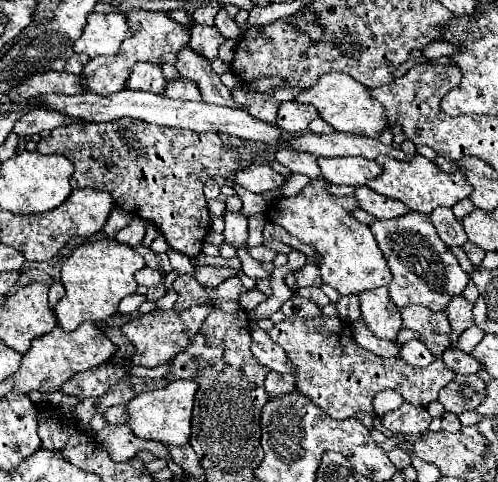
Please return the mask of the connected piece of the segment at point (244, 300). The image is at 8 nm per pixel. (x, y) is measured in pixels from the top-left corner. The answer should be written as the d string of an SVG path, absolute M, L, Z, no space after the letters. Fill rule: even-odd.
M248 290L248 292L244 292L242 296L240 296L240 306L242 308L246 308L246 310L254 310L260 302L264 302L266 300L266 296L260 292L260 290Z

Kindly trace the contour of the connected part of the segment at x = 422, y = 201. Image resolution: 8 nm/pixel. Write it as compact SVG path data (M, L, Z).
M416 156L412 162L398 162L398 160L390 160L390 158L378 158L378 162L382 164L384 172L382 172L382 176L378 176L378 180L370 180L370 184L366 184L366 186L382 196L400 200L408 208L422 212L422 214L430 214L438 206L452 208L458 200L468 198L472 192L470 184L466 182L466 178L460 172L446 174L424 156Z

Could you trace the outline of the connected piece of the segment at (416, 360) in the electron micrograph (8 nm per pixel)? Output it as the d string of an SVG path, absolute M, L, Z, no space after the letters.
M410 340L410 342L406 342L402 348L400 348L400 354L402 354L402 358L410 364L410 366L414 366L414 368L426 368L428 364L432 364L436 358L430 354L430 350L422 344L422 342L418 342L418 340Z

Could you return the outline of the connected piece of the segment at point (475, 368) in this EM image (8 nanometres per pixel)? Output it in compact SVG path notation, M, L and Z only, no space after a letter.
M448 348L442 360L444 360L444 366L456 374L476 374L482 370L478 360L474 360L470 354L456 350L456 348Z

